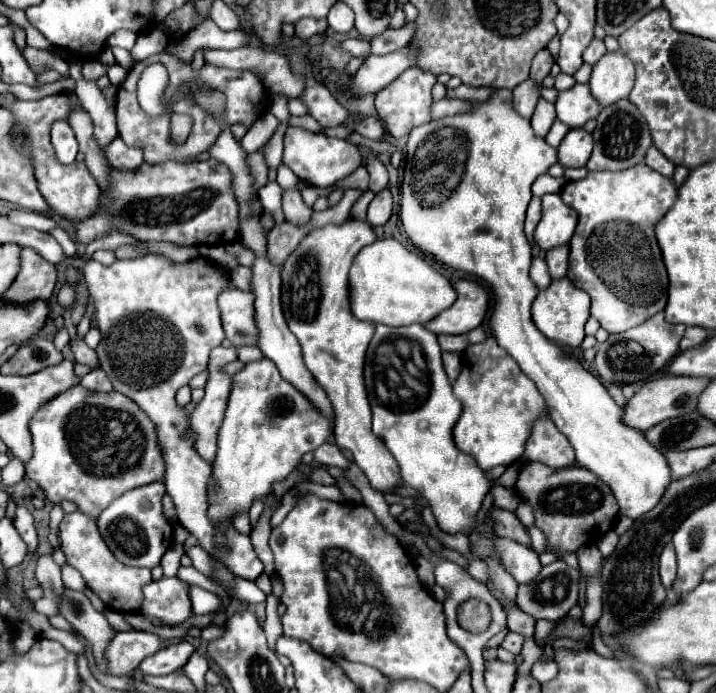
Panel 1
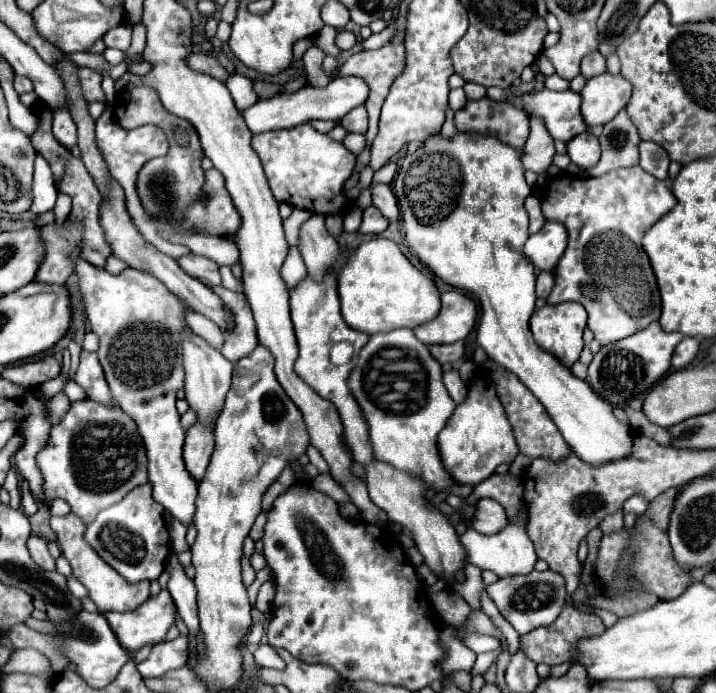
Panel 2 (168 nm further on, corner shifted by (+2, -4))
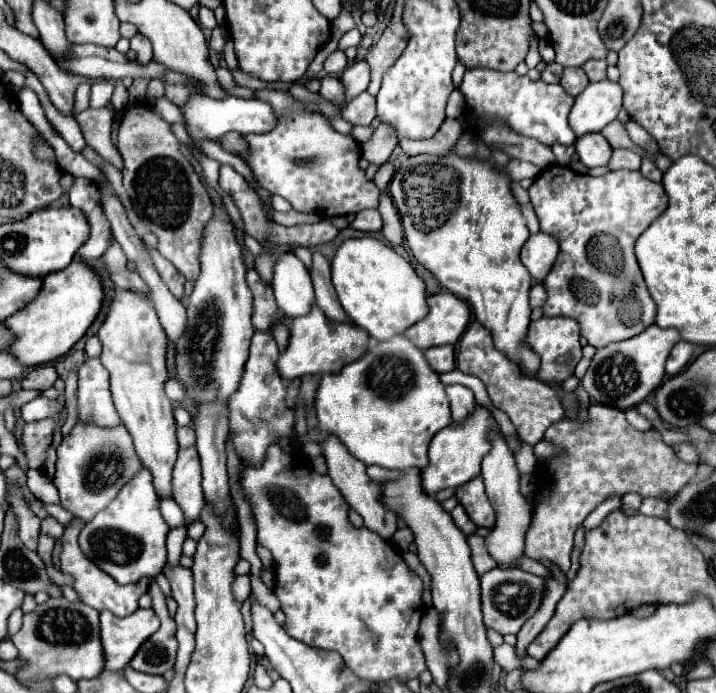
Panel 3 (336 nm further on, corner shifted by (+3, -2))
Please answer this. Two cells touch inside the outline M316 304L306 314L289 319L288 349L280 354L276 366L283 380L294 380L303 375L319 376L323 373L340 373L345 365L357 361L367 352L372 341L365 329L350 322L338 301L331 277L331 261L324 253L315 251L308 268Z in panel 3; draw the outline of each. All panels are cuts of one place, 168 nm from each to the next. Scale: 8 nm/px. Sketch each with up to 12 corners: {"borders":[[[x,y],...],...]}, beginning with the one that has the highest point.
{"borders":[[[315,251],[308,268],[316,305],[334,321],[350,322],[338,301],[331,261]],[[316,304],[289,319],[283,380],[340,373],[372,341]]]}

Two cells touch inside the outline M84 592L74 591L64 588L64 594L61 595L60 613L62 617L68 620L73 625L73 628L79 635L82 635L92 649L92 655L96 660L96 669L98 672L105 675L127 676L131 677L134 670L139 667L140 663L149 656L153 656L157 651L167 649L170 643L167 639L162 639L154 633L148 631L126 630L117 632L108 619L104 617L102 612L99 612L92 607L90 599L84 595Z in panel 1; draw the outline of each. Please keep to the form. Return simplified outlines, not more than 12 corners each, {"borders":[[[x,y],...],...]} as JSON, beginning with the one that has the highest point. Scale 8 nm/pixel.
{"borders":[[[64,588],[60,613],[92,645],[98,672],[117,630],[84,594]],[[142,630],[117,632],[105,651],[109,674],[131,677],[171,645]]]}

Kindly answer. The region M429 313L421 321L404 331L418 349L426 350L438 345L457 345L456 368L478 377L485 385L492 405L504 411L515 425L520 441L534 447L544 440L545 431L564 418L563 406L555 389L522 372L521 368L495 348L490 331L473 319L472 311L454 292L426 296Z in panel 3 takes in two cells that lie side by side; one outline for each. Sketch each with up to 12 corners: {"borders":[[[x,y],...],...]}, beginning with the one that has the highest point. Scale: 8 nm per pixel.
{"borders":[[[448,291],[426,296],[429,313],[404,331],[421,350],[457,345],[473,319]],[[476,319],[456,368],[534,447],[564,418],[555,389],[522,372]]]}

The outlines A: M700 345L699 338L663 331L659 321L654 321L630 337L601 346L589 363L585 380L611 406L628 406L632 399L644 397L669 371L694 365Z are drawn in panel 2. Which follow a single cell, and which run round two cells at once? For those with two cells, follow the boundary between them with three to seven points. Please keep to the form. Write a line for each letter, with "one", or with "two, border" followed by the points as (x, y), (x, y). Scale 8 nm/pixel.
A: two, border (684, 336), (674, 347), (671, 354), (670, 367), (672, 369)

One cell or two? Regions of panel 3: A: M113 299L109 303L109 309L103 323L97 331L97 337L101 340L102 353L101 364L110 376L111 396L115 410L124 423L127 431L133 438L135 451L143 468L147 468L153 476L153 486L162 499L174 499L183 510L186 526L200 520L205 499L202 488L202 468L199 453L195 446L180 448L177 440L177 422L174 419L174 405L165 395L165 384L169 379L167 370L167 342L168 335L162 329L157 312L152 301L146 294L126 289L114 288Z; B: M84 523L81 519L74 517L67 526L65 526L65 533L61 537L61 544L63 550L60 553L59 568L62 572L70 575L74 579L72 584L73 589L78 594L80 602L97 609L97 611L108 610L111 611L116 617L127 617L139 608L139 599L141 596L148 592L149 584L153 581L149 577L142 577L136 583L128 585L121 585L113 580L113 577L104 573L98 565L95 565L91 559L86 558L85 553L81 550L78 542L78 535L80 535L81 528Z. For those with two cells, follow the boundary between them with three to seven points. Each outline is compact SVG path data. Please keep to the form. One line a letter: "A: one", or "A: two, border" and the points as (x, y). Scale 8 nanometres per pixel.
A: two, border (179, 447), (171, 473), (172, 497)
B: one

